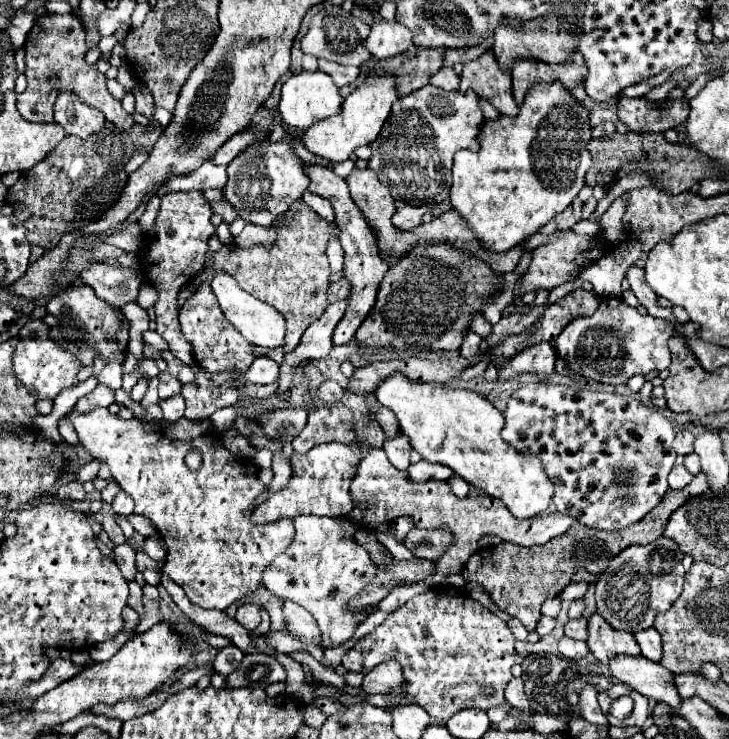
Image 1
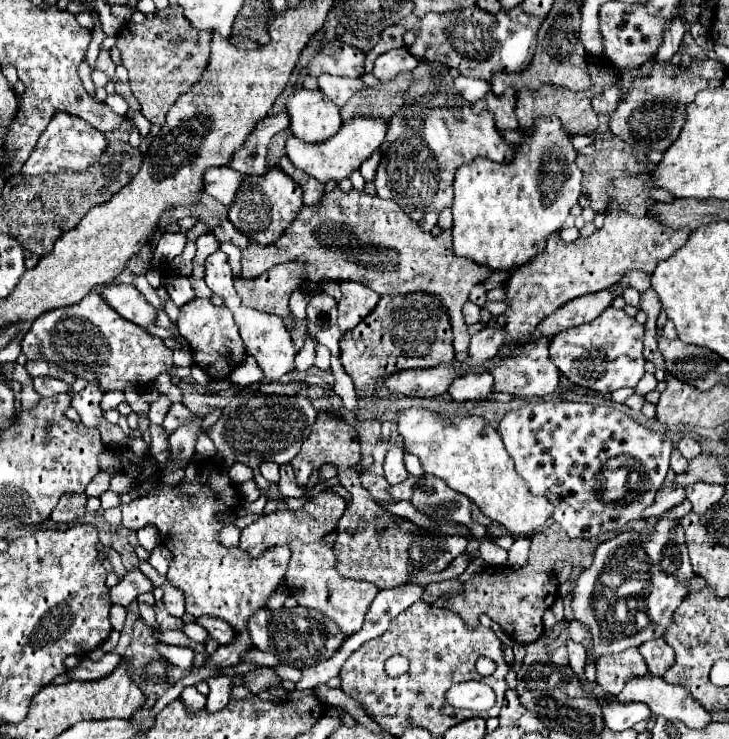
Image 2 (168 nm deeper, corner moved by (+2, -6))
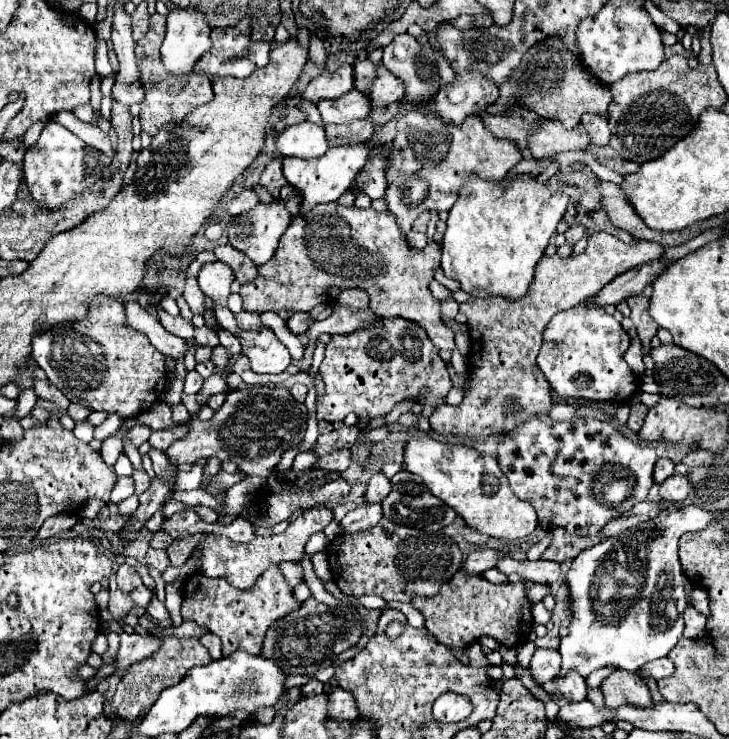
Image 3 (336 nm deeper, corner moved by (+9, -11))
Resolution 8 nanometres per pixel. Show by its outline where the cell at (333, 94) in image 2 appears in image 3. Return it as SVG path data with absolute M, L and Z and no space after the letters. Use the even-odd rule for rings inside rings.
M348 91L338 99L322 99L318 103L324 123L350 123L354 119L364 119L370 113L370 101L360 91Z

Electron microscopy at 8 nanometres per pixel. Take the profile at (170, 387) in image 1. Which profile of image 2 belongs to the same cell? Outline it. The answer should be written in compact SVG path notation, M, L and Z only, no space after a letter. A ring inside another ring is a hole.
M159 396L159 400L151 404L151 410L149 410L149 422L159 426L159 424L163 422L163 418L165 418L169 406L171 406L171 400L169 400L167 396Z

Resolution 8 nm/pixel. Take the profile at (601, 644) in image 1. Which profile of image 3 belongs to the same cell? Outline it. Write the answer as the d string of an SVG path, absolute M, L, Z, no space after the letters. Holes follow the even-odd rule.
M612 671L602 683L600 689L604 693L606 707L620 707L620 705L636 705L636 707L650 707L652 695L642 677L634 671Z

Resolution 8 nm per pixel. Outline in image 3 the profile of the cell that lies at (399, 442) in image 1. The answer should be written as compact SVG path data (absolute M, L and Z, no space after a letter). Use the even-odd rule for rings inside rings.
M374 473L370 483L368 483L368 489L366 489L366 501L368 503L380 503L388 493L392 491L392 481L382 473Z

